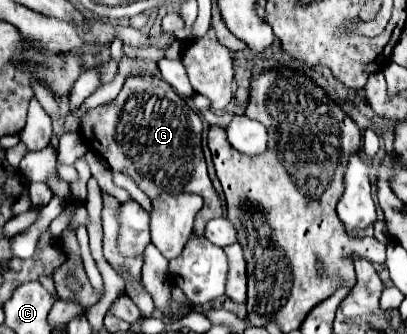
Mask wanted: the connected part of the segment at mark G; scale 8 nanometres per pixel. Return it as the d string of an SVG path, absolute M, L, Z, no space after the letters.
M130 76L124 82L122 92L116 96L112 104L102 104L96 108L86 110L80 126L80 136L84 144L96 152L100 158L108 162L108 166L116 172L122 172L130 176L136 186L146 192L152 200L158 198L162 192L192 192L200 194L204 200L202 210L196 214L194 220L194 234L204 236L204 226L212 218L222 216L222 202L218 192L214 190L208 172L206 172L206 162L202 154L202 120L198 112L194 112L188 102L174 92L170 84L156 76Z

